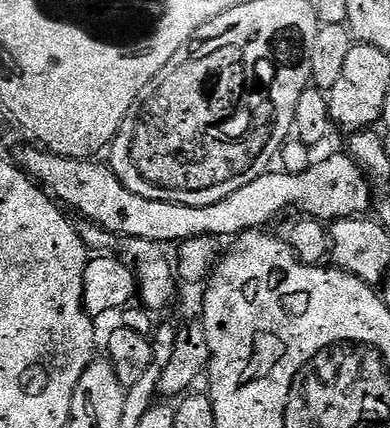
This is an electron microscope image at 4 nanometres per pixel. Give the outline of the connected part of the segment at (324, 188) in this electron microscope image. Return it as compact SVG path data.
M36 145L29 146L17 153L17 164L61 204L72 207L80 213L78 215L81 218L102 226L107 233L113 233L117 238L152 240L163 247L169 244L168 241L183 243L195 237L235 239L246 233L263 230L271 223L272 217L287 209L297 209L304 217L315 217L317 221L331 223L365 216L374 205L374 196L368 190L369 178L343 152L324 157L317 165L301 173L263 173L258 179L246 183L246 187L238 187L234 195L218 199L218 203L190 207L134 195L134 191L123 185L107 164L100 165L98 161L90 159L74 160Z

